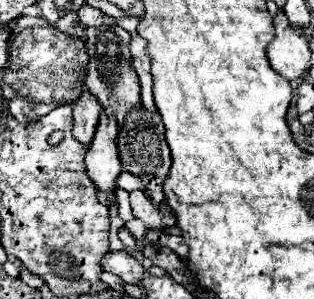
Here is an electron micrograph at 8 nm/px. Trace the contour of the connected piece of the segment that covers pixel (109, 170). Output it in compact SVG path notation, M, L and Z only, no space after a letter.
M100 113L94 139L90 141L88 155L84 159L88 177L94 181L98 189L106 191L108 195L114 195L116 177L122 173L120 159L116 155L116 135L118 135L116 117Z

